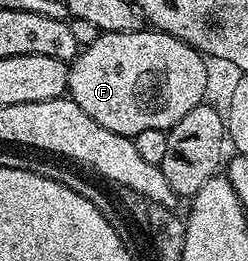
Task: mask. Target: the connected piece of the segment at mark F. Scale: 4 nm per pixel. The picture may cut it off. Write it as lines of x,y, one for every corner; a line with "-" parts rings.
143,27
137,33
99,33
96,43
85,46
73,61
69,62
67,90
74,100
92,119
110,131
133,138
140,131
153,129
169,130
188,111
207,100
206,84
210,73
206,70
207,58
198,50
184,43
179,37
160,33
150,27

